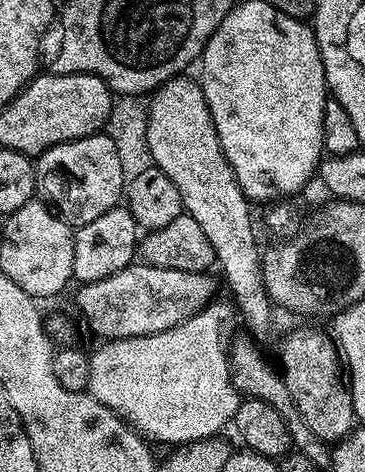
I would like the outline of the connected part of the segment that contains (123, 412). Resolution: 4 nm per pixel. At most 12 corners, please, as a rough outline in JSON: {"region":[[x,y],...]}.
{"region":[[212,302],[100,343],[86,391],[159,444],[216,437],[241,403]]}

